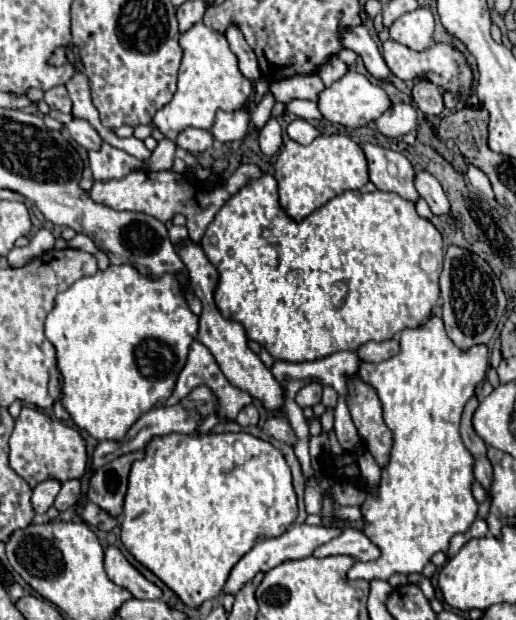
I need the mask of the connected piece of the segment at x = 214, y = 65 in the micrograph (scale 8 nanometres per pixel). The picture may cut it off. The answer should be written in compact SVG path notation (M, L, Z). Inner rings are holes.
M197 22L185 34L181 34L179 44L183 48L181 68L179 68L179 88L169 104L165 104L153 116L155 128L159 128L165 138L175 140L185 128L203 128L209 130L215 122L215 112L225 110L233 112L247 104L253 94L253 84L241 76L237 66L237 56L229 50L227 38L219 32L213 32L203 22Z

